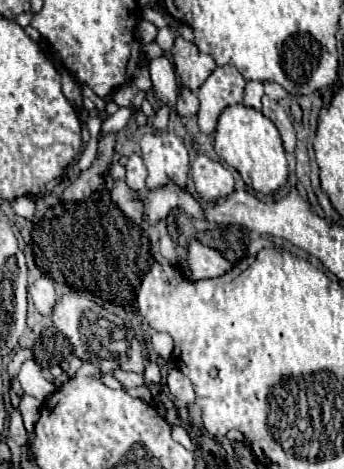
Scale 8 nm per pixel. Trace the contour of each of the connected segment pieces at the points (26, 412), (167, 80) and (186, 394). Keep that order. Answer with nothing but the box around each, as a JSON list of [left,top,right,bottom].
[[19,395,41,451],[149,57,177,105],[167,369,195,405]]

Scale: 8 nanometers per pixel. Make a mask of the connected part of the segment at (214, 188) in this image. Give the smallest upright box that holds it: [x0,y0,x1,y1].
[191,155,233,201]

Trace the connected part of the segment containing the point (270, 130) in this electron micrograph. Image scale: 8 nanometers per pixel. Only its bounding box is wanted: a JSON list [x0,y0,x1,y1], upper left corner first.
[213,103,289,195]

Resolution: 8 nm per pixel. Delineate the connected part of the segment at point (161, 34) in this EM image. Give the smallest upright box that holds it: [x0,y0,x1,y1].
[155,27,173,51]

